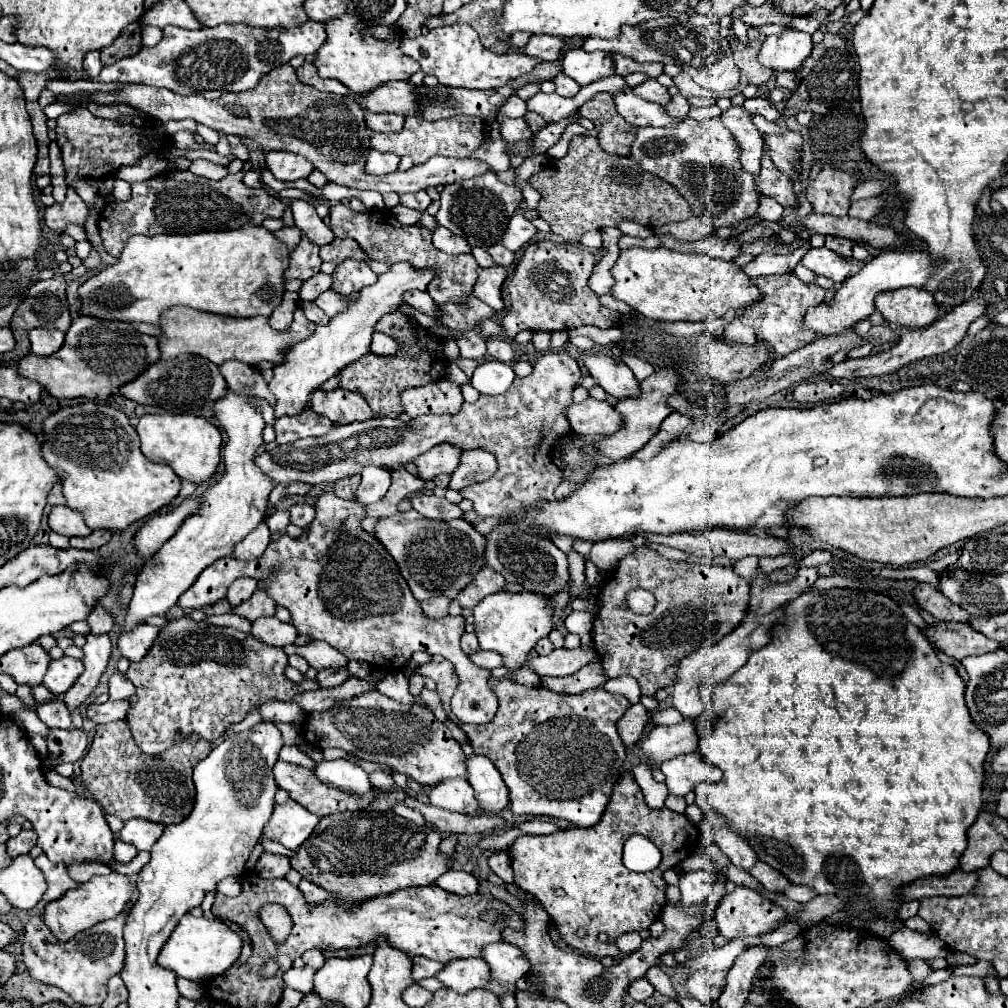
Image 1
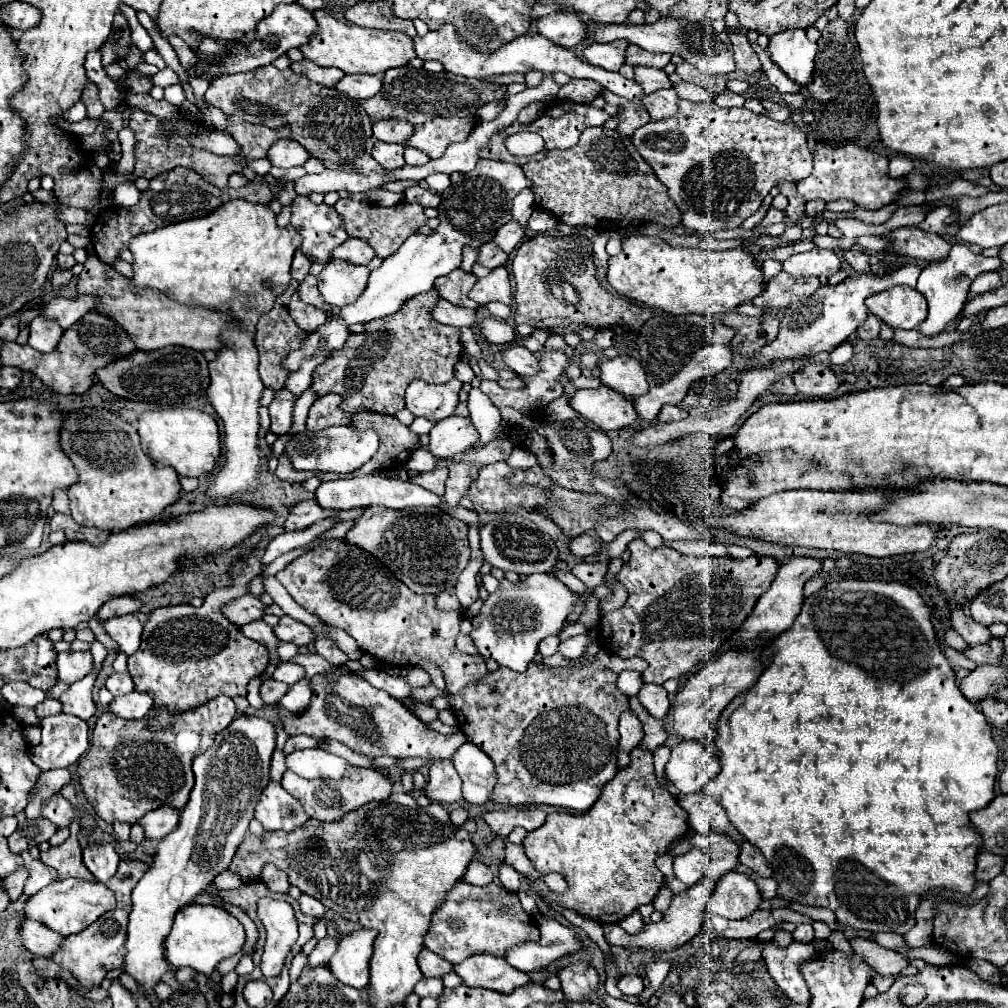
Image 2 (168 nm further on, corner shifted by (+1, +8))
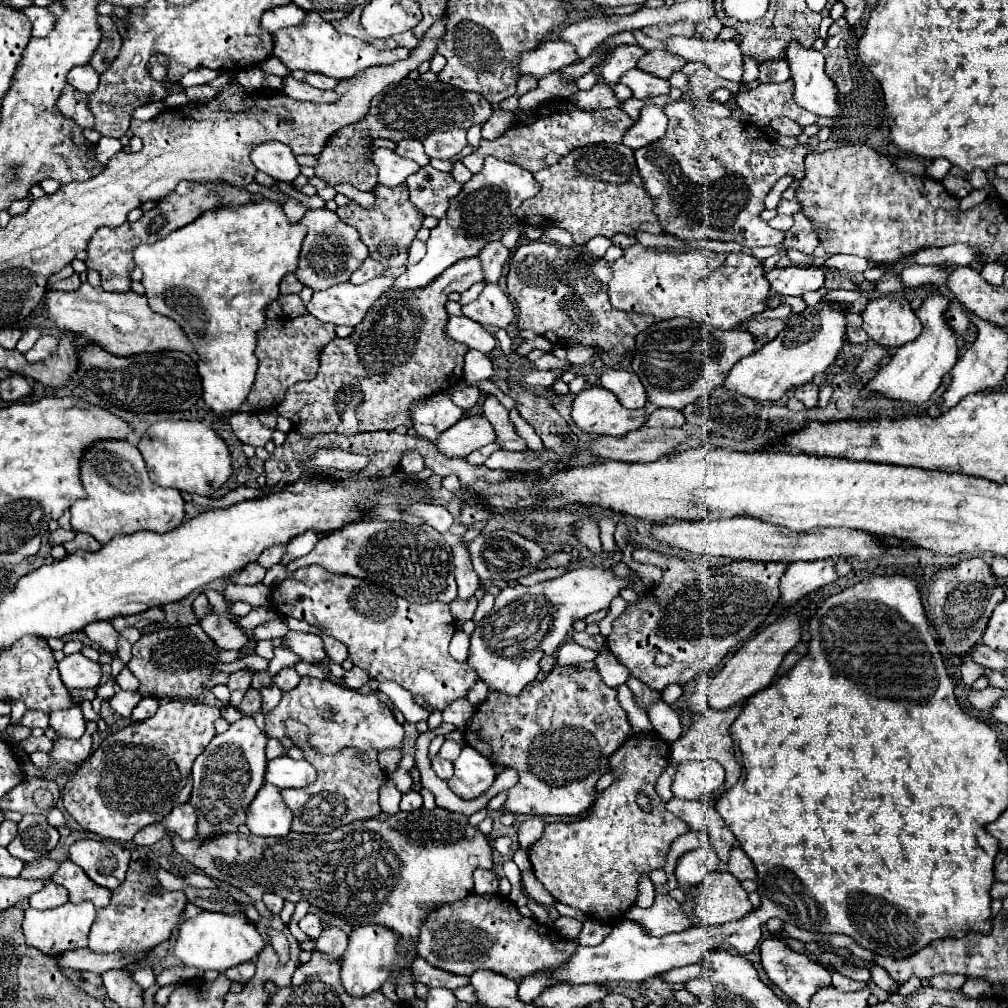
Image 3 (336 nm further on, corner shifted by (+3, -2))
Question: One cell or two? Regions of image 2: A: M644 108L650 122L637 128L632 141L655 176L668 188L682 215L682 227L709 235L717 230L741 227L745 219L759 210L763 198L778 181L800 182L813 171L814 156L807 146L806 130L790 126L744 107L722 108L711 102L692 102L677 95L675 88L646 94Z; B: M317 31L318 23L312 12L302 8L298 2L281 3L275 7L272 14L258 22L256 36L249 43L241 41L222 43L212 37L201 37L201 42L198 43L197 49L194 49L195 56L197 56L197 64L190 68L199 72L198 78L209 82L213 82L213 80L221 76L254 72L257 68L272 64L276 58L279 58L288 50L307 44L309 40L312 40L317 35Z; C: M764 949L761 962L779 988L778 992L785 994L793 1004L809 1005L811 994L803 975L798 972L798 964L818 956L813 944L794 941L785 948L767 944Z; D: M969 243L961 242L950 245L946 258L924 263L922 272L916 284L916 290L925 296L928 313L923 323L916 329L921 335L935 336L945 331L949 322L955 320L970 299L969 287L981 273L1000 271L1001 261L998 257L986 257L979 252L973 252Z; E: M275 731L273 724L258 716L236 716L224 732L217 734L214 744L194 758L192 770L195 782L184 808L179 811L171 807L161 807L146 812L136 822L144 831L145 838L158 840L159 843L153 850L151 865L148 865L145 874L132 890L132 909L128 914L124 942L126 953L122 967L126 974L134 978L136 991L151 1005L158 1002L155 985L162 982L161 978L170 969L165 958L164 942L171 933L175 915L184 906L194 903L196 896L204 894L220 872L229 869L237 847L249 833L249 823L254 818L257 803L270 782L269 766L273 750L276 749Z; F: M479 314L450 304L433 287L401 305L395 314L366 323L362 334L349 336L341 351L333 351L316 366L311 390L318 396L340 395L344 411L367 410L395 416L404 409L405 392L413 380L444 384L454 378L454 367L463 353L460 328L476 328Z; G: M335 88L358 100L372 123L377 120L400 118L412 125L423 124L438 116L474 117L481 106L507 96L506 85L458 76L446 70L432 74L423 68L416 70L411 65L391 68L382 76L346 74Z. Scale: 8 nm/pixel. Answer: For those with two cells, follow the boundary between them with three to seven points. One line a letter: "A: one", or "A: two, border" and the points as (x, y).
A: two, border (681, 98), (678, 110), (672, 116), (650, 121)
B: one
C: one
D: one
E: two, border (180, 811), (176, 827), (158, 840)
F: two, border (439, 296), (429, 309), (429, 314), (440, 323), (453, 325), (459, 329)
G: two, border (381, 76), (382, 84), (380, 89), (371, 97), (358, 101)

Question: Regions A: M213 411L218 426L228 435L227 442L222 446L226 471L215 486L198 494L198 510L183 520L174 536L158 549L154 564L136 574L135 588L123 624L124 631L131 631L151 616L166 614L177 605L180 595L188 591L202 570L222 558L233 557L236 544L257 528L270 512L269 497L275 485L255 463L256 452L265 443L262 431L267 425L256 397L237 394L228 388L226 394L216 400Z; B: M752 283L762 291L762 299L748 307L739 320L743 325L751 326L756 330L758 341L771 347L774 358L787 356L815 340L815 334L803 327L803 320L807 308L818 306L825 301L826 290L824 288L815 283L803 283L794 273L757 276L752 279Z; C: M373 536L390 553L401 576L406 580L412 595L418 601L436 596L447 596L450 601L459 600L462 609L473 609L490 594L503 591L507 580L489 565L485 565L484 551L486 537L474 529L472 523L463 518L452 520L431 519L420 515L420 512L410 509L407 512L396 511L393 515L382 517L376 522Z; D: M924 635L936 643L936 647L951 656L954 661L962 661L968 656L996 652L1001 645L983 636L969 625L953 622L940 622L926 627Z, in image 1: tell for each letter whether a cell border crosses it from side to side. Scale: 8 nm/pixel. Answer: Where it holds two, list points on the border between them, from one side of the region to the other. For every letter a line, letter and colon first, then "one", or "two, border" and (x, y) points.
A: one
B: one
C: two, border (484, 564), (457, 594), (457, 598)
D: one

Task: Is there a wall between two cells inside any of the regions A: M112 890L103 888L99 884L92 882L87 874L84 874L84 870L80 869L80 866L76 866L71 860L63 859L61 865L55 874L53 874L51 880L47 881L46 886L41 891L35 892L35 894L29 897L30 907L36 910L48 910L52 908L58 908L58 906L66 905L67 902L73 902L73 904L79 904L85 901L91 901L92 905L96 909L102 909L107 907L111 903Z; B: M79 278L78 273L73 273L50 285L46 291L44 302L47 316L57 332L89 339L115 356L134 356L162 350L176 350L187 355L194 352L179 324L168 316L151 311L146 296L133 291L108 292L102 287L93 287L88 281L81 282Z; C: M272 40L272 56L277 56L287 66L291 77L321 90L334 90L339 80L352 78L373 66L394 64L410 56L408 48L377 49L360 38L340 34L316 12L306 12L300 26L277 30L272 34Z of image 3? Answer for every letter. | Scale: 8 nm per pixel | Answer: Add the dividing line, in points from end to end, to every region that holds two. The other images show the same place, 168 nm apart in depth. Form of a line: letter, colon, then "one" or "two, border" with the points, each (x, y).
A: two, border (50, 880), (60, 884), (66, 890), (70, 900)
B: two, border (82, 282), (76, 289), (70, 291), (49, 288)
C: two, border (291, 72), (295, 69), (315, 71), (325, 73), (337, 81)

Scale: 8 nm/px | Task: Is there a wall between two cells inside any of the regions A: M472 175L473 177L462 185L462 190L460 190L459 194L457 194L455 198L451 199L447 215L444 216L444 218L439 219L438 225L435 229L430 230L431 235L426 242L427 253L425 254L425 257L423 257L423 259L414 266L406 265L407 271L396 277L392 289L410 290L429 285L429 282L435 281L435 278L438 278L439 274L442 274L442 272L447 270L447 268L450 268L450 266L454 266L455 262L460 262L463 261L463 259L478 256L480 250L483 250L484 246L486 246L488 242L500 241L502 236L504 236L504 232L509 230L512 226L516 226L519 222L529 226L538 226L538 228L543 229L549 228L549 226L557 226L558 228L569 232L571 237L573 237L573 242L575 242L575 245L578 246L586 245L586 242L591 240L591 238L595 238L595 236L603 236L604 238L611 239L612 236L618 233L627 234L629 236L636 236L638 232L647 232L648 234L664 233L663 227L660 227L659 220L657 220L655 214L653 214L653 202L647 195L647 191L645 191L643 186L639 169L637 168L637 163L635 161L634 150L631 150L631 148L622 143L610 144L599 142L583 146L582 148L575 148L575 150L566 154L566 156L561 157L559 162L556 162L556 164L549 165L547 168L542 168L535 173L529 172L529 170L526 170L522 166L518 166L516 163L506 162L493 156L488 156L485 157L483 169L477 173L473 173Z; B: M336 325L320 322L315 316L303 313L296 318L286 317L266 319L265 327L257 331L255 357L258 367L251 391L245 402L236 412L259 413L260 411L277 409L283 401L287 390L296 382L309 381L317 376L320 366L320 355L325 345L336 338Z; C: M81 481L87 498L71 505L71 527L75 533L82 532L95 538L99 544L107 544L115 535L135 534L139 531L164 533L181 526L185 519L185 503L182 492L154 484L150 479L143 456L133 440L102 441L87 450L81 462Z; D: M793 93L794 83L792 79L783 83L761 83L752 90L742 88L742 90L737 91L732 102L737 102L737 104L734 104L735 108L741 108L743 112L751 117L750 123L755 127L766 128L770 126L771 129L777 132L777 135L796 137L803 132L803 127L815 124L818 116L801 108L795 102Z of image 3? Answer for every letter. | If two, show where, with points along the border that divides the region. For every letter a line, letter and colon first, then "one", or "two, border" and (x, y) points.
A: two, border (533, 173), (532, 175), (538, 183), (539, 189), (515, 210), (516, 218), (519, 221)
B: one
C: one
D: two, border (770, 125), (775, 118), (785, 116), (796, 121), (802, 127)

